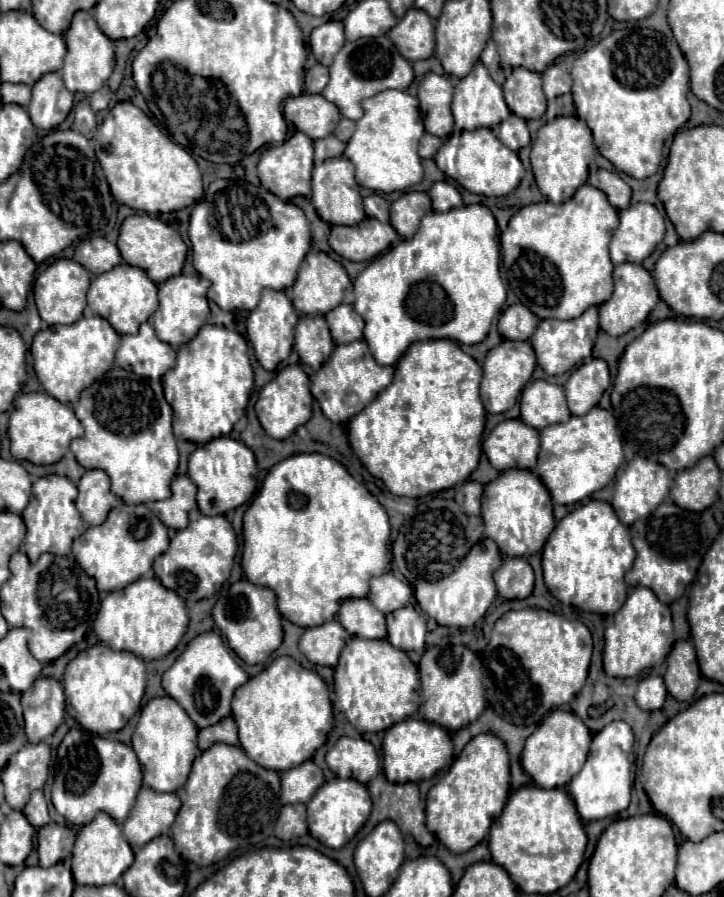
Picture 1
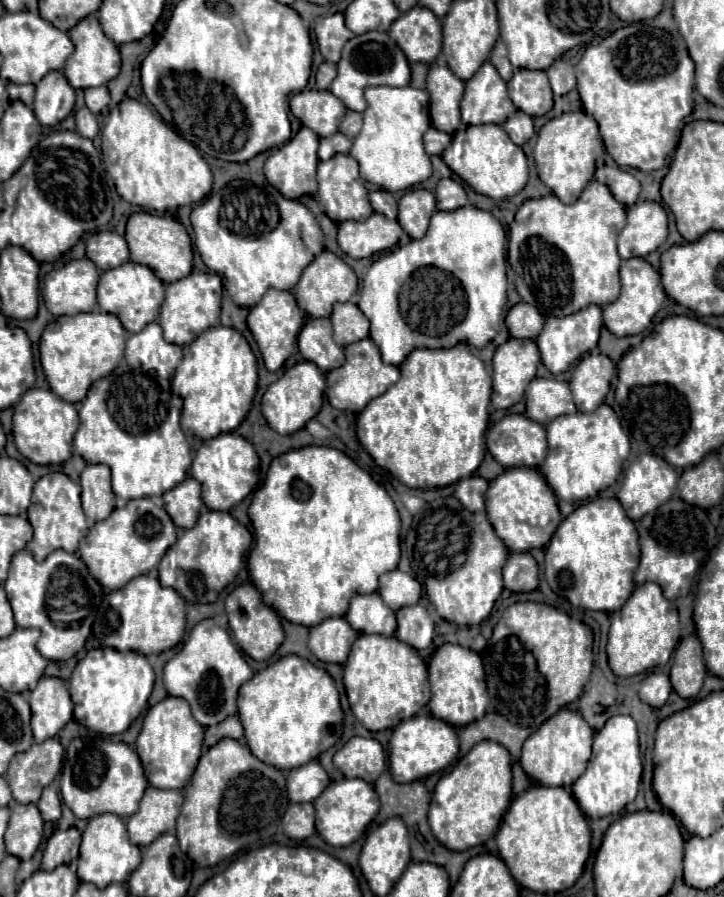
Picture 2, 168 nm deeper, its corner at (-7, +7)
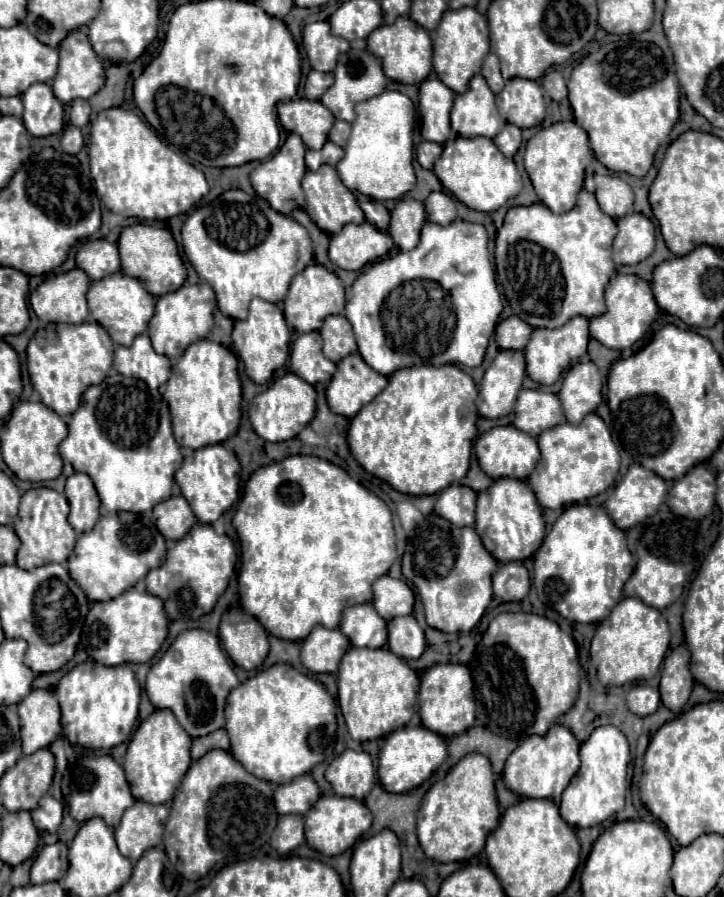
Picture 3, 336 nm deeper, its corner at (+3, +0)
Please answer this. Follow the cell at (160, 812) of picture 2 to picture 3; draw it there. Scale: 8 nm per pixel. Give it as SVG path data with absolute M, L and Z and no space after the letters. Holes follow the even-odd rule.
M136 801L124 813L118 829L114 829L120 853L136 863L136 859L140 859L140 855L148 847L156 847L158 843L162 843L168 813L170 809L164 803L152 805L146 801Z

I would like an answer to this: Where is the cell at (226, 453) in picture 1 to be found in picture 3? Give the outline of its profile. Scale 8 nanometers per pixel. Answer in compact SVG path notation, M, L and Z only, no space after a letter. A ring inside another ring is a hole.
M206 445L184 457L182 467L176 471L176 483L182 495L188 499L196 519L200 523L214 523L226 509L230 509L238 501L240 463L232 449L224 445Z

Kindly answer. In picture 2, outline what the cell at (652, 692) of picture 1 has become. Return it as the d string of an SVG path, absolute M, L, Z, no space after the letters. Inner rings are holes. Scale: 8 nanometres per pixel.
M650 674L642 686L640 686L640 700L650 704L652 708L660 708L666 704L668 696L672 692L670 678L666 674Z

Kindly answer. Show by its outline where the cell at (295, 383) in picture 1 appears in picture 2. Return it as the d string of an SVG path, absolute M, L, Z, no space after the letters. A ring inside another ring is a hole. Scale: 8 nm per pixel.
M298 362L290 370L284 372L280 380L268 386L266 394L262 396L262 414L268 422L268 426L278 434L292 434L296 430L302 430L308 420L312 420L322 406L322 394L324 394L324 374L318 370L312 362Z

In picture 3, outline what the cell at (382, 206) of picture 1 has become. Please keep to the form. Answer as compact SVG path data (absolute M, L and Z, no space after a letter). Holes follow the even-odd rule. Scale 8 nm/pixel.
M366 199L366 201L360 203L360 207L362 207L368 223L380 227L380 231L386 231L386 229L388 229L390 213L388 213L388 209L386 209L380 201L376 201L376 199Z

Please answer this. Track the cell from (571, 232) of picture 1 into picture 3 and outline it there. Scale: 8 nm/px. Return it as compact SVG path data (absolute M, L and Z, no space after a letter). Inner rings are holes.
M586 189L580 191L578 203L574 209L566 213L552 213L544 203L536 203L530 207L512 207L506 217L504 225L496 237L496 273L500 277L504 295L512 307L512 311L530 323L532 327L562 327L568 319L582 315L582 317L596 317L606 311L604 303L604 289L608 285L610 275L614 273L612 263L612 239L616 235L616 221L606 215L592 193Z

